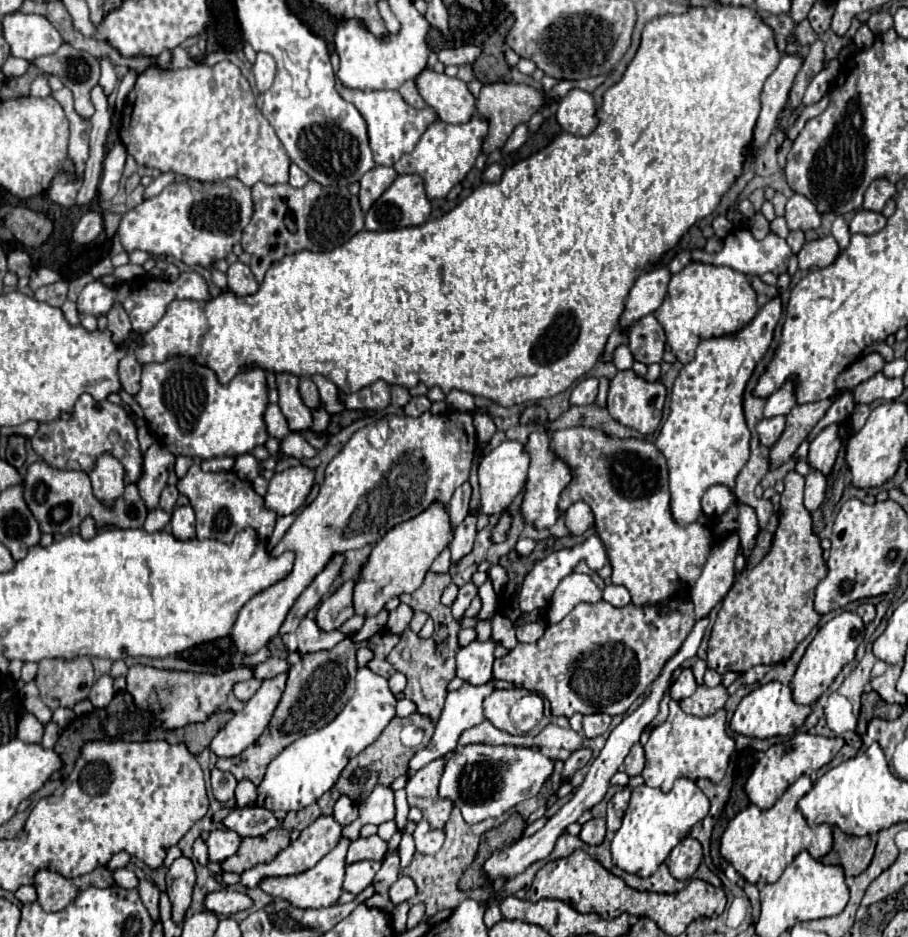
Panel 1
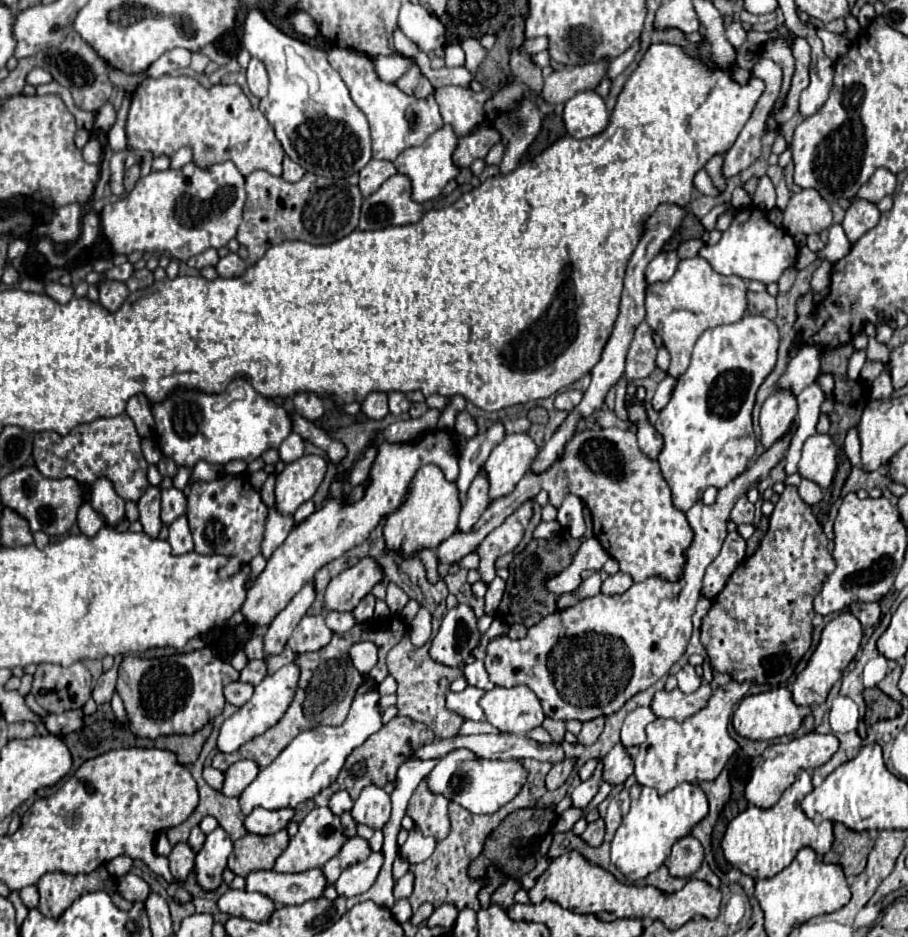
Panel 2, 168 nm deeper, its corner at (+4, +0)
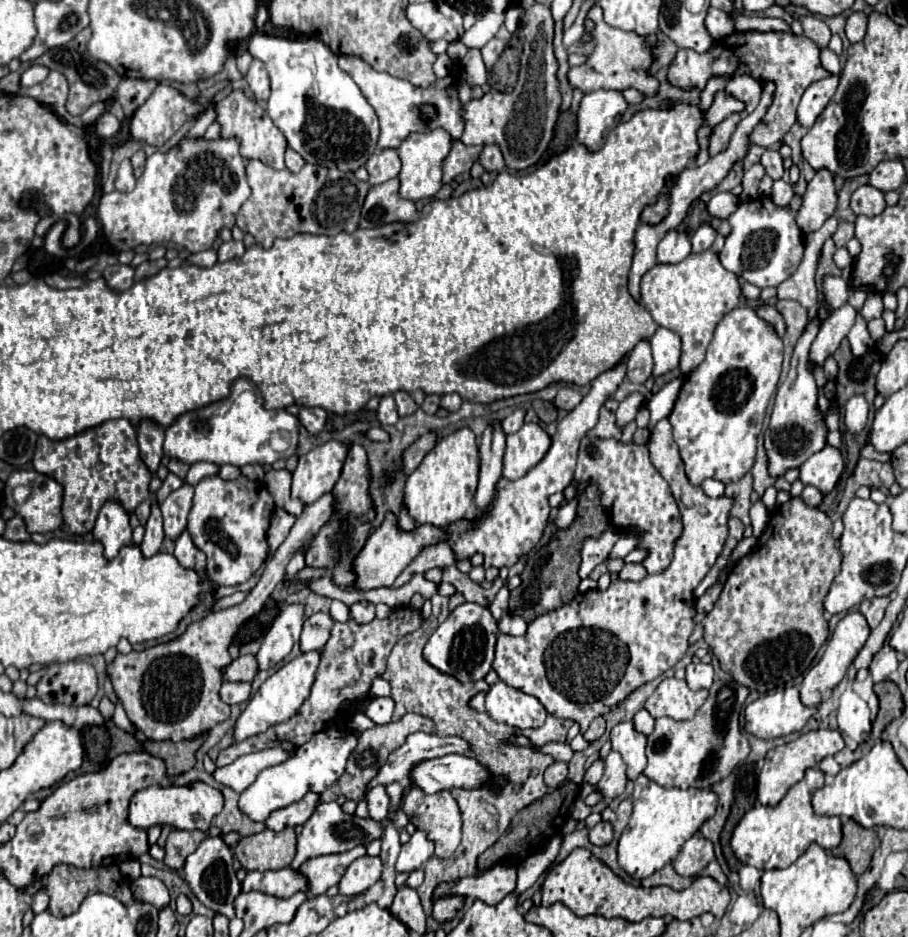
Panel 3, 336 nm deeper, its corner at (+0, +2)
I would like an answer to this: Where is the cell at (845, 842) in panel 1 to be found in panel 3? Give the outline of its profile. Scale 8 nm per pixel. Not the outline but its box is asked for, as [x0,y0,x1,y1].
[836,820,876,874]

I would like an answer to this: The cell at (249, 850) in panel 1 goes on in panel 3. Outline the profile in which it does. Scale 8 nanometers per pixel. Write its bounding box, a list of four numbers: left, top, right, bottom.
[234,828,296,872]

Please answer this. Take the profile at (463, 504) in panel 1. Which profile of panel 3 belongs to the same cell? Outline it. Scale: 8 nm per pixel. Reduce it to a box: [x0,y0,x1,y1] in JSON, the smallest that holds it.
[502,410,524,436]

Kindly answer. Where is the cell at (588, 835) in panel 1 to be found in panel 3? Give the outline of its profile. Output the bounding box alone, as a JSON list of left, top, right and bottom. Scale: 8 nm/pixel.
[590,822,612,846]

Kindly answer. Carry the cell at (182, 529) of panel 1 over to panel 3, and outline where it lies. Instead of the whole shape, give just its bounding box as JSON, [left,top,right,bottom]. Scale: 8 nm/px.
[174,530,206,576]

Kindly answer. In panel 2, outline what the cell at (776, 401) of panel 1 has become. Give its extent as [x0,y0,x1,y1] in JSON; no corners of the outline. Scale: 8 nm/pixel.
[778,346,822,394]

